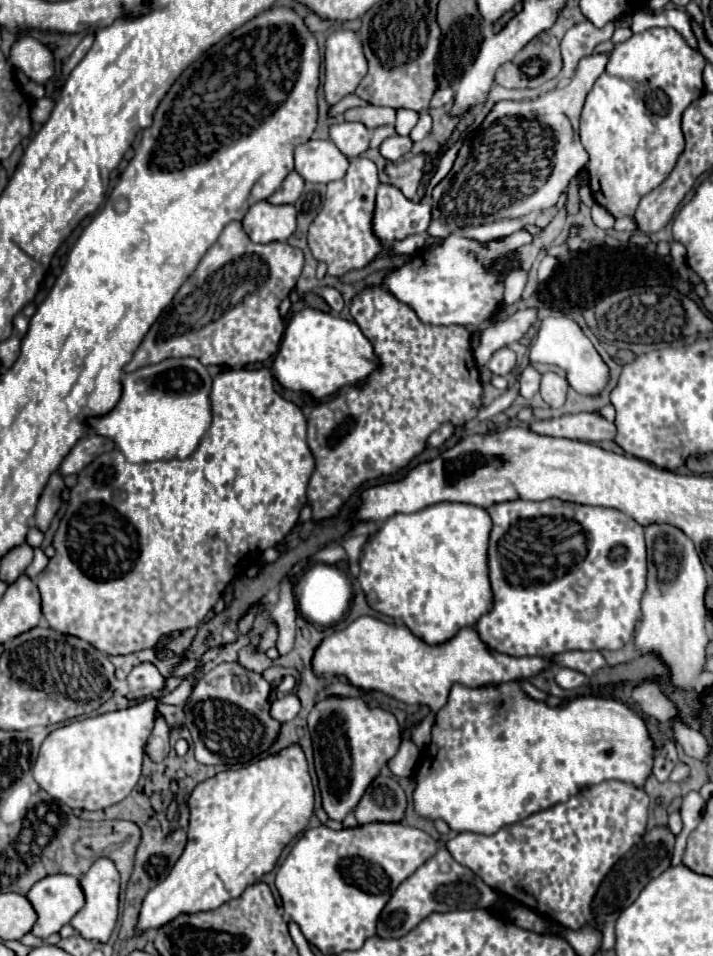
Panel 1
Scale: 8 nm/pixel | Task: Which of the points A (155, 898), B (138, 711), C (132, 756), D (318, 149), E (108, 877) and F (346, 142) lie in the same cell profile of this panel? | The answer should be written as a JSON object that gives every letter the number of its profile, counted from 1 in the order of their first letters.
{"A":1,"B":2,"C":2,"D":3,"E":4,"F":5}

